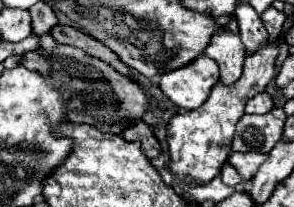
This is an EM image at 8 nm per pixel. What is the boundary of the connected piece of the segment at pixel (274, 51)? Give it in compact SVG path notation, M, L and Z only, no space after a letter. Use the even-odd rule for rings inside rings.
M270 41L268 45L260 47L254 55L250 55L244 61L244 73L234 87L226 87L222 83L216 83L206 103L194 111L186 111L184 115L174 115L166 125L166 141L168 141L168 153L170 153L170 171L178 179L184 179L188 183L206 183L214 179L220 173L220 167L226 163L228 153L232 151L230 143L234 137L234 127L238 119L244 115L244 105L250 97L262 93L266 85L274 77L274 63L278 57L278 41Z

